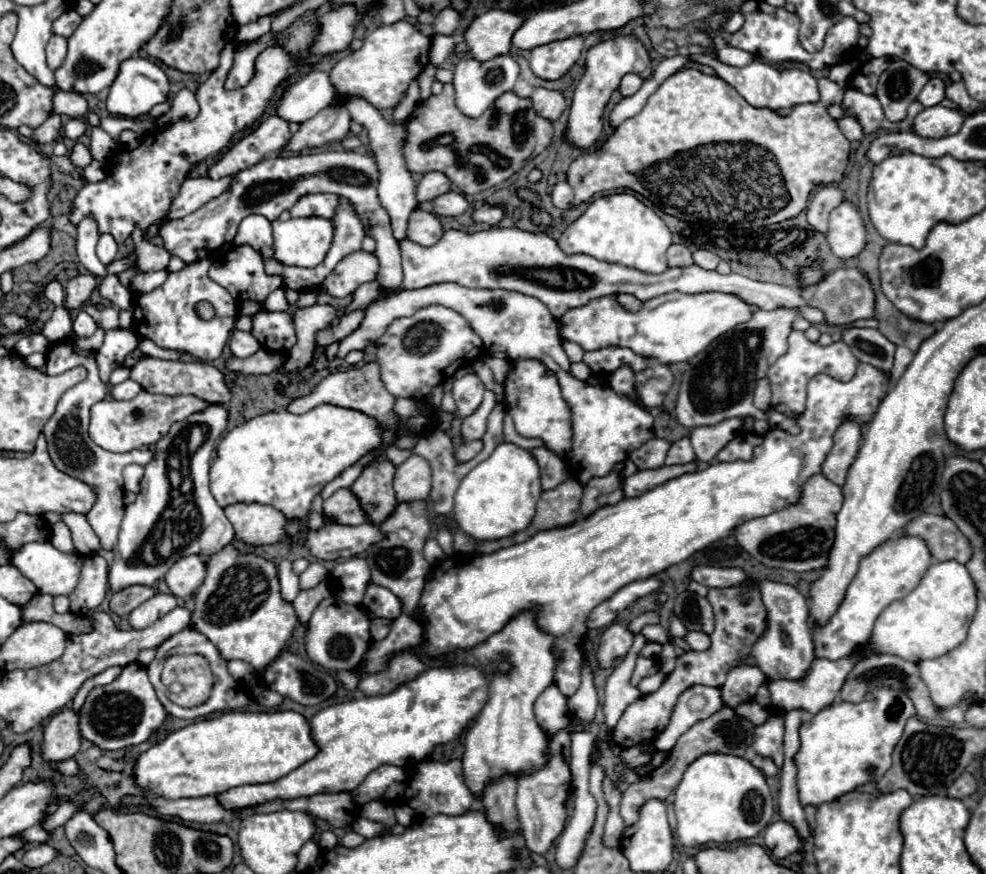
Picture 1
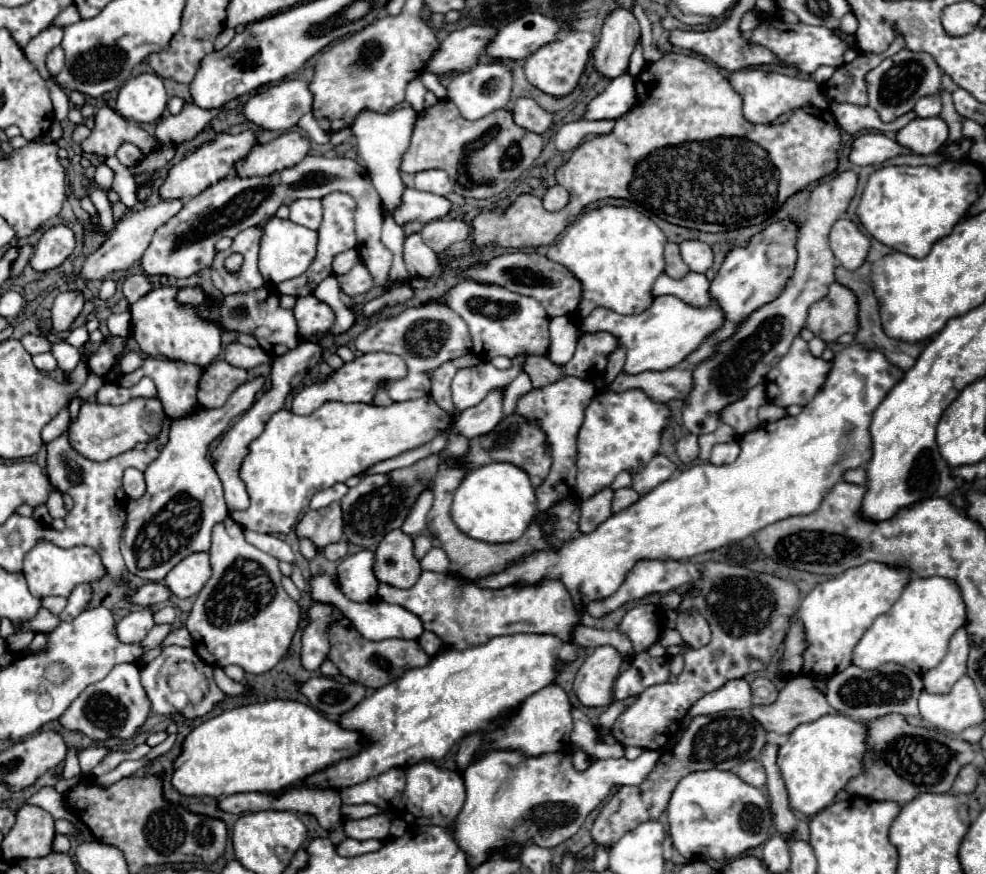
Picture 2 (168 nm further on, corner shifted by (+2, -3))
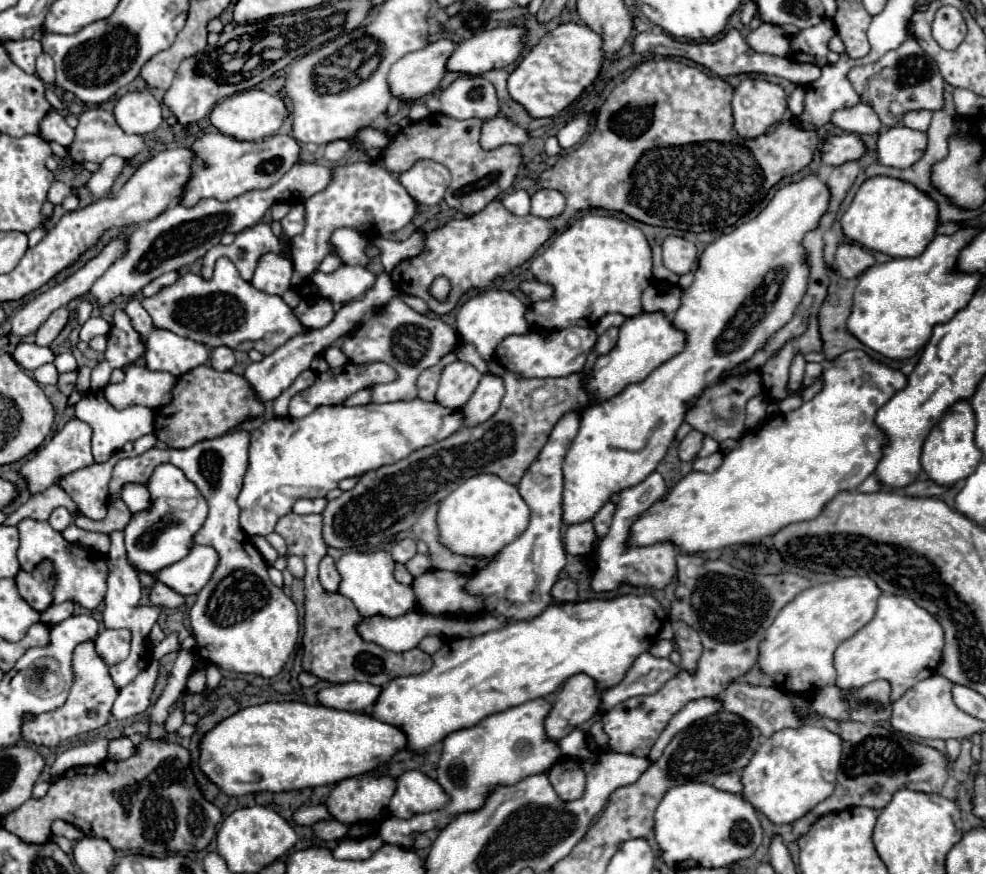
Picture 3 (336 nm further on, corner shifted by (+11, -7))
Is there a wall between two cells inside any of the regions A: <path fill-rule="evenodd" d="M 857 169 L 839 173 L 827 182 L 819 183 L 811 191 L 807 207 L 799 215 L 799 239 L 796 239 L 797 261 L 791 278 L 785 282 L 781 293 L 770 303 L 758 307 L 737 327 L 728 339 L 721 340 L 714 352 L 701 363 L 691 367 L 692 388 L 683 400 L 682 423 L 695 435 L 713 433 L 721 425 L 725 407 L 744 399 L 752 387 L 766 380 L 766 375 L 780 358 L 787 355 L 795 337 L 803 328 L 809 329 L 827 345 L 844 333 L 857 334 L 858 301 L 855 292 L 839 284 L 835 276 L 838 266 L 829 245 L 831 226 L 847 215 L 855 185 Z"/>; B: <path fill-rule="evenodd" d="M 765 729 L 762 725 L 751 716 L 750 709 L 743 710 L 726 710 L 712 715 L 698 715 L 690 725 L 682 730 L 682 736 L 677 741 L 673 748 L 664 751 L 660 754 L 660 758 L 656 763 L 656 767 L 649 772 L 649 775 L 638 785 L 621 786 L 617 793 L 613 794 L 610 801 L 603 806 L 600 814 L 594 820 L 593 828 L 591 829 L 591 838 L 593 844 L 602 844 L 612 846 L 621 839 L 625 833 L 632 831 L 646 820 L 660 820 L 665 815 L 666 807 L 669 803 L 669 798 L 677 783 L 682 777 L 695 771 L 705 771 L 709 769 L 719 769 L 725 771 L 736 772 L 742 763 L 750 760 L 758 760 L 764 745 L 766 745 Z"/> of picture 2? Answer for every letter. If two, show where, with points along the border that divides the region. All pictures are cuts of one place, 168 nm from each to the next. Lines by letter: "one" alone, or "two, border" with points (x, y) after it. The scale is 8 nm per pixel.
A: two, border (836, 280), (828, 288), (827, 292), (807, 310), (806, 327)
B: one

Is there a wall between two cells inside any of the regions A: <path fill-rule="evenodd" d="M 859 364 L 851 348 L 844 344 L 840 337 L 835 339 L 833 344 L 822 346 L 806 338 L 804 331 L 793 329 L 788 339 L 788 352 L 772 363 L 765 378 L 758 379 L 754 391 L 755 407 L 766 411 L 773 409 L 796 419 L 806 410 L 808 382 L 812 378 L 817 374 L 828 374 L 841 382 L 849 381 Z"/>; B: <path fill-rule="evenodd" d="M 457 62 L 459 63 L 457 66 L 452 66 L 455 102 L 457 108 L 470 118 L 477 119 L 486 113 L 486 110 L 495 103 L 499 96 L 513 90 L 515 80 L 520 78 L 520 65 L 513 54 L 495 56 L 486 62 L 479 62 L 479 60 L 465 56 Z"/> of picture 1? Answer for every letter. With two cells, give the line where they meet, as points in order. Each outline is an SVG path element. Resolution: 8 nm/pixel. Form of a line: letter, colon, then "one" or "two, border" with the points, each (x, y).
A: two, border (766, 377), (771, 393), (770, 408)
B: one

